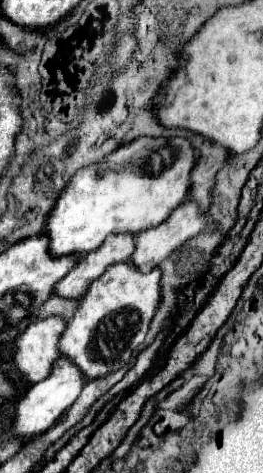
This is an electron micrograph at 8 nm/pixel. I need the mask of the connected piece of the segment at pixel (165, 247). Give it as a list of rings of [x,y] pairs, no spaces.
[[[186,201],[182,203],[180,207],[176,207],[176,211],[172,211],[172,215],[160,223],[158,227],[150,227],[148,231],[140,231],[140,235],[136,235],[136,251],[132,253],[130,257],[130,263],[134,267],[138,267],[140,271],[148,273],[152,271],[154,267],[158,267],[172,251],[176,251],[180,245],[184,245],[188,239],[192,239],[194,235],[198,235],[200,231],[212,231],[216,229],[218,225],[210,223],[206,219],[206,215],[196,207],[194,201]]]

